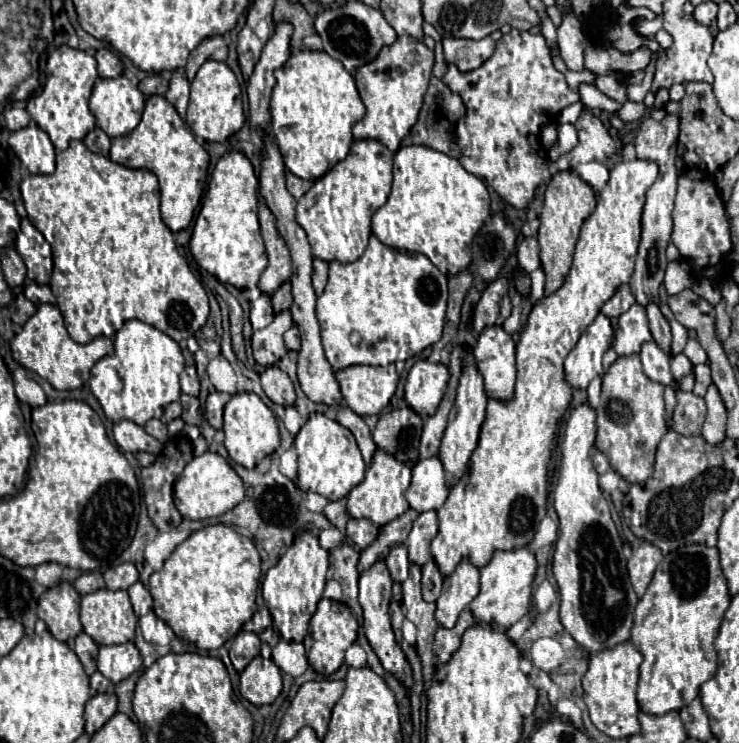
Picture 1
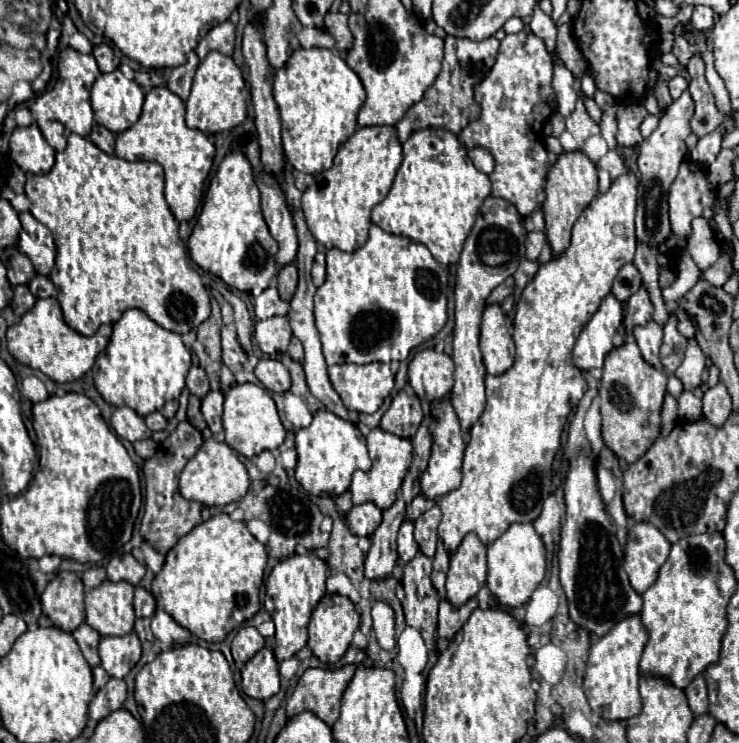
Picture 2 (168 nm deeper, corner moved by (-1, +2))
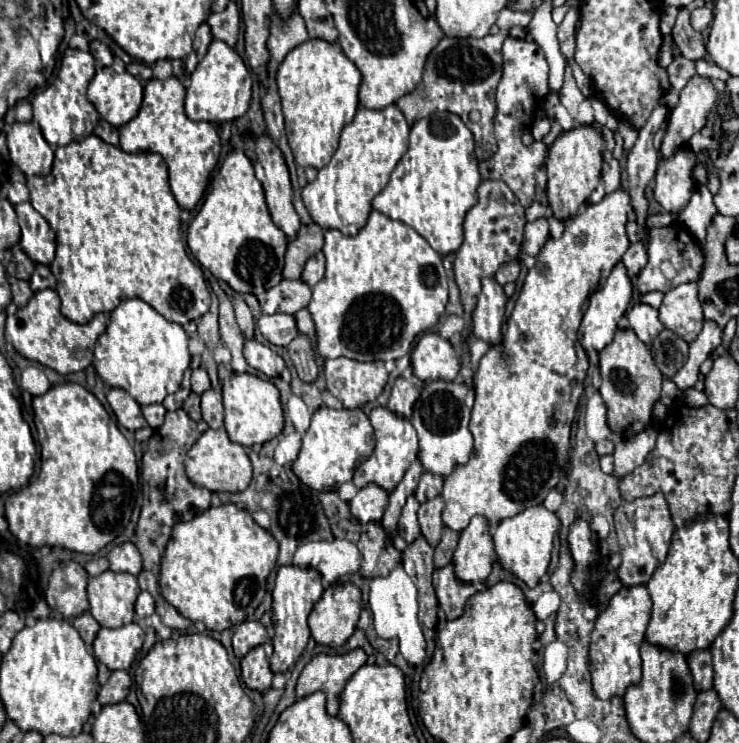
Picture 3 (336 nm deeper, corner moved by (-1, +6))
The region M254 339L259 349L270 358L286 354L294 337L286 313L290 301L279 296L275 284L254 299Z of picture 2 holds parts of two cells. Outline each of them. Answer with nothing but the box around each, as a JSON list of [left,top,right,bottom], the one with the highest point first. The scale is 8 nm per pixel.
[[253,284,290,321],[254,316,294,358]]

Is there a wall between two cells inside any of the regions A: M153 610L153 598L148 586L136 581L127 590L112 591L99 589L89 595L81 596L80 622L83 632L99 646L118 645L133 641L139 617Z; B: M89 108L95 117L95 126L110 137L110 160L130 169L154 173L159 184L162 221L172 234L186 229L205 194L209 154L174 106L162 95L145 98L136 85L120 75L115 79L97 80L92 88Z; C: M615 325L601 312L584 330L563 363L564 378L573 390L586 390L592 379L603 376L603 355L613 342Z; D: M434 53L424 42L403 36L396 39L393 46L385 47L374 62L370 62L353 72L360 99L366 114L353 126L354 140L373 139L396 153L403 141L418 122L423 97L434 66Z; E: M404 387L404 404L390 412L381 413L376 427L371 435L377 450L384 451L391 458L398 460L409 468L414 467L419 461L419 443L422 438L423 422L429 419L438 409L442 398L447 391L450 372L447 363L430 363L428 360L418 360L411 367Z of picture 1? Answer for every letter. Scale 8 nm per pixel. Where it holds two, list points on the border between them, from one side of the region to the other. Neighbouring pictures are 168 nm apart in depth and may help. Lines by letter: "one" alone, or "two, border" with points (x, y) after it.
A: two, border (127, 590), (132, 610), (138, 617)
B: two, border (145, 98), (137, 125), (130, 132), (110, 139)
C: one
D: one
E: two, border (403, 404), (408, 405), (423, 421)

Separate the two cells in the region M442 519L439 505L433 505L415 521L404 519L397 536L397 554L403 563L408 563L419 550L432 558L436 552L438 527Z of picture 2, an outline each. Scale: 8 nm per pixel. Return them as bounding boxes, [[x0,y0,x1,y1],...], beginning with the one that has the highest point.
[[414,505,441,558],[397,519,419,563]]

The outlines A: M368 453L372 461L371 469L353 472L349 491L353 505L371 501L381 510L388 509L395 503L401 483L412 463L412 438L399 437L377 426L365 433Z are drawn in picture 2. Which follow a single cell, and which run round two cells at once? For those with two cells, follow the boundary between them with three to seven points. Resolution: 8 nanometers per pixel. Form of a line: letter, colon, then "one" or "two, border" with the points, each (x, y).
A: one

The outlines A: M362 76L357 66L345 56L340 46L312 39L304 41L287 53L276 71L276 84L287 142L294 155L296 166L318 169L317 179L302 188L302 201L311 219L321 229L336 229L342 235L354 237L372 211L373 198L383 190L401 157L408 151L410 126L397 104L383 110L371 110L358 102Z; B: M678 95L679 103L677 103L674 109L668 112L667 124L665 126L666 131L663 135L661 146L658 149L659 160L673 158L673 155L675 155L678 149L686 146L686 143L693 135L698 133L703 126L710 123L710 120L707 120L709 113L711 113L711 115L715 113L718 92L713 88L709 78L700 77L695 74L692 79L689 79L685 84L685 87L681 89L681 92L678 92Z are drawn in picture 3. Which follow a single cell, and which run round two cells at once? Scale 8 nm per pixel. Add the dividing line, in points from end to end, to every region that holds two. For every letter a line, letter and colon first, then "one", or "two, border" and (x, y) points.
A: two, border (359, 105), (352, 119), (341, 130), (334, 153), (318, 169)
B: one

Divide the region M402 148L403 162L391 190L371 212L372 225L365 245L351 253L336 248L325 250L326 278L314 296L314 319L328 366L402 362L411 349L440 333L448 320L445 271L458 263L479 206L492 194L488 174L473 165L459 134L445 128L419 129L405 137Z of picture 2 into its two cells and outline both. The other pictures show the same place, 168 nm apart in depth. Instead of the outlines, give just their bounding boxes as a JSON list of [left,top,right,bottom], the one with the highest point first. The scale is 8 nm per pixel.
[[371,128,492,268],[314,225,448,366]]

